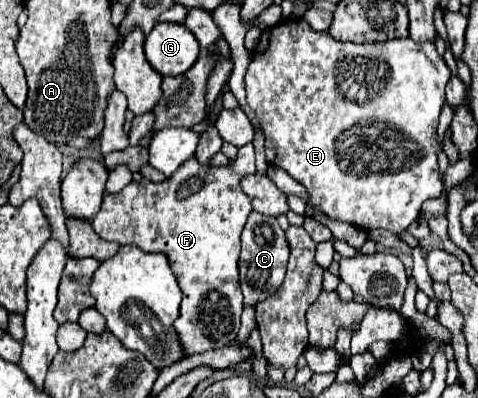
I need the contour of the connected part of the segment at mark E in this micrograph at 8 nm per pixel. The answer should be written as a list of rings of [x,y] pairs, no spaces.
[[[304,18],[298,20],[282,20],[276,26],[264,28],[258,40],[256,50],[252,52],[252,62],[246,72],[246,100],[248,106],[256,112],[260,126],[266,136],[266,158],[270,164],[284,168],[294,180],[306,186],[310,192],[312,206],[318,206],[324,214],[334,220],[354,224],[362,230],[372,228],[386,228],[390,232],[404,232],[410,222],[420,216],[420,206],[428,198],[436,198],[442,192],[442,180],[438,174],[438,142],[436,142],[436,126],[438,114],[444,104],[444,88],[450,78],[450,68],[446,62],[436,54],[436,48],[430,42],[416,44],[410,38],[402,40],[386,40],[376,44],[354,44],[354,42],[338,42],[328,32],[310,30]]]

